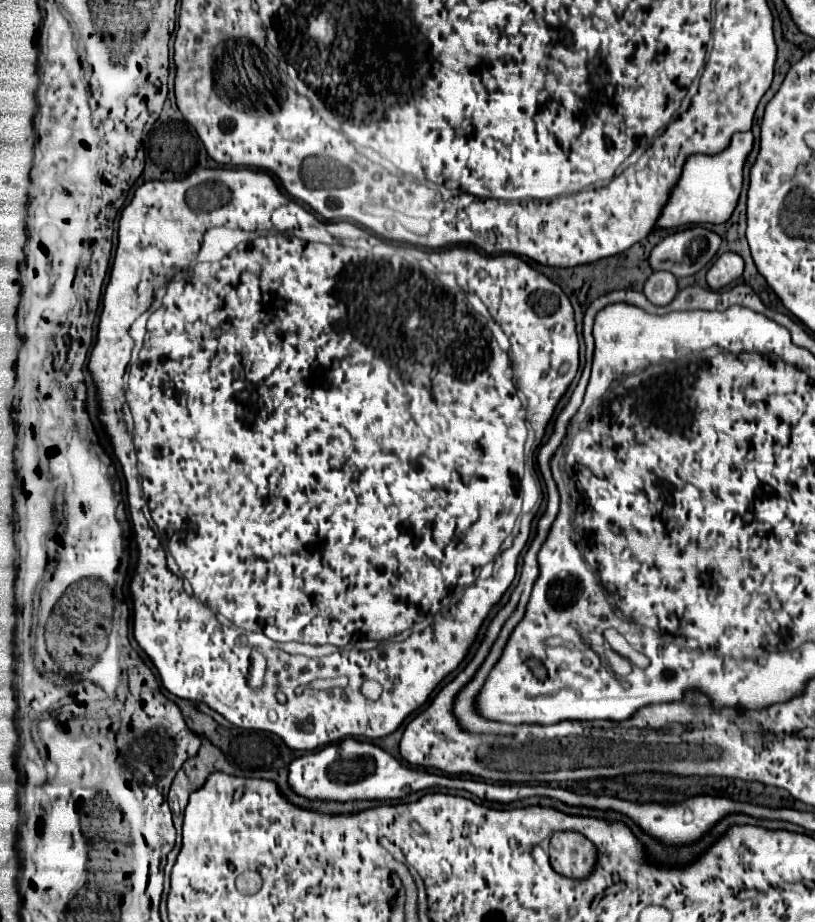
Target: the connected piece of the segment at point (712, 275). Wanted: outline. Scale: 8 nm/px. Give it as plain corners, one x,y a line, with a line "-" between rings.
726,252
712,264
712,268
706,274
706,282
712,290
720,290
730,282
738,280
742,276
742,270
744,270
744,260
734,252

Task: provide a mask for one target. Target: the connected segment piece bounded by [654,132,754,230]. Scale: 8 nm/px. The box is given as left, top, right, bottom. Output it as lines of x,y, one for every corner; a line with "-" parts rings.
738,132
732,136
730,144
714,154
694,154
686,160
682,168
682,176
678,178
678,184
670,192
656,224
654,230
670,230
670,228
680,228
680,226
690,226
690,224
724,224
740,198
742,184
744,184
744,164
752,152
754,138
752,132

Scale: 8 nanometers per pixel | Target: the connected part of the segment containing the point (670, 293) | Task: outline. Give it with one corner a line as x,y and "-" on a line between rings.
652,272
644,284
644,294
654,306
666,306
678,292
676,278
670,272

